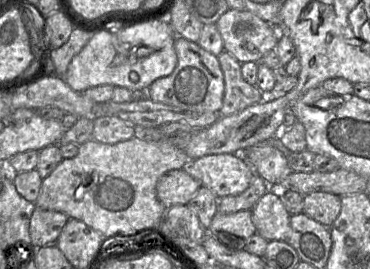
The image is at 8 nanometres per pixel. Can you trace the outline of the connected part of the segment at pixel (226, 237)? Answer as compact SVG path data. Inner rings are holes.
M241 210L230 214L217 212L207 232L215 235L226 247L236 247L239 245L237 239L246 241L256 233L251 210Z

